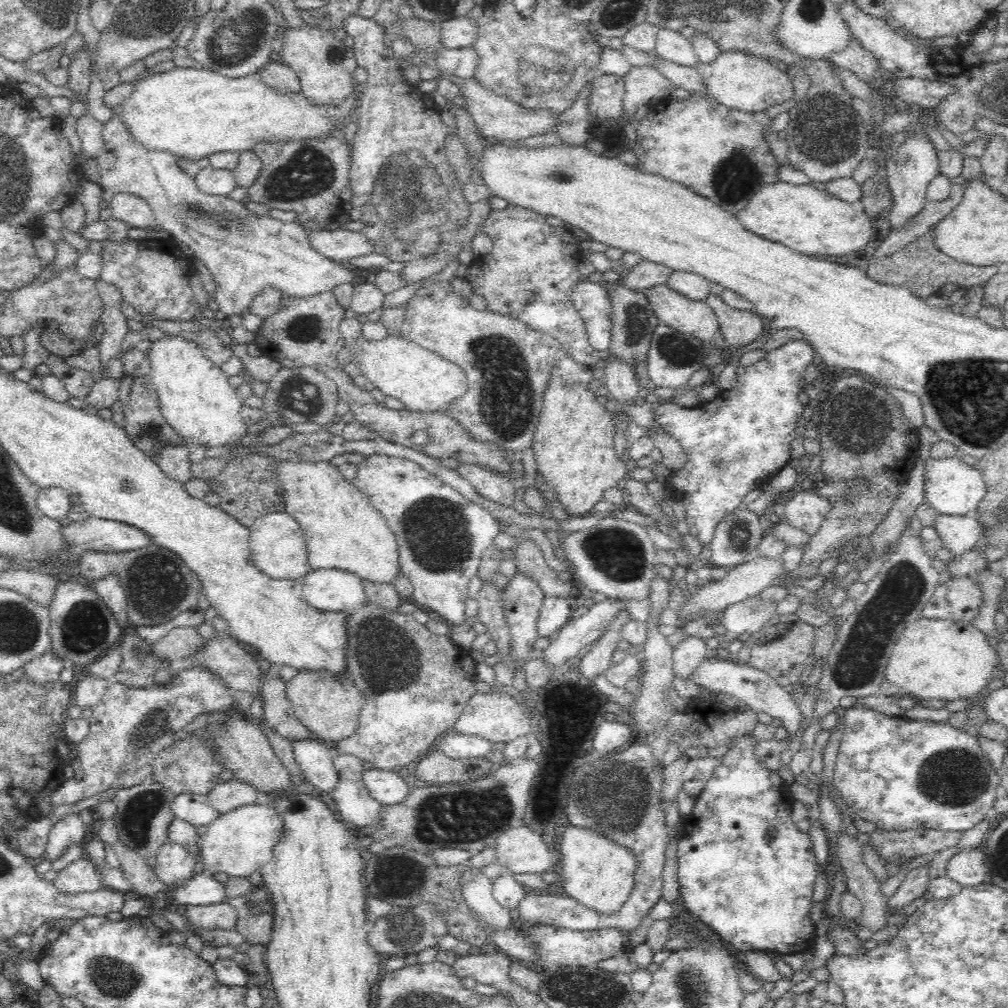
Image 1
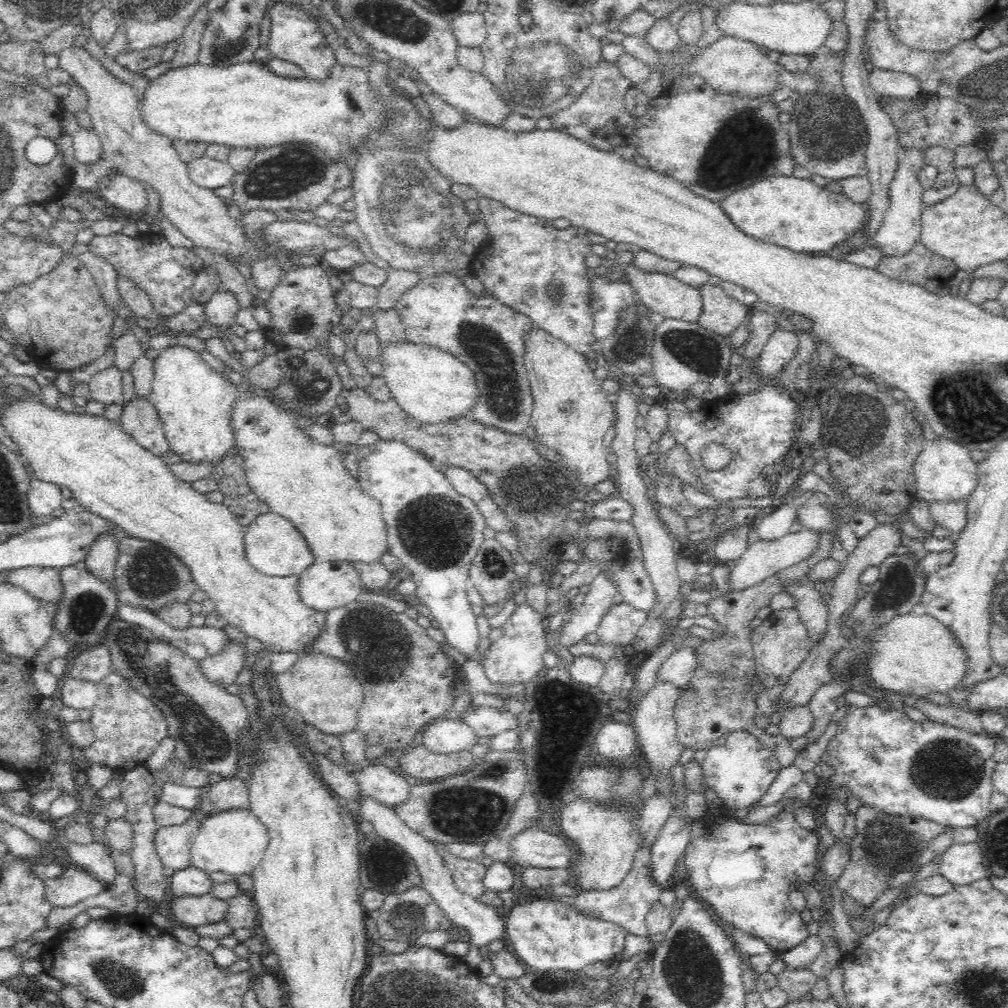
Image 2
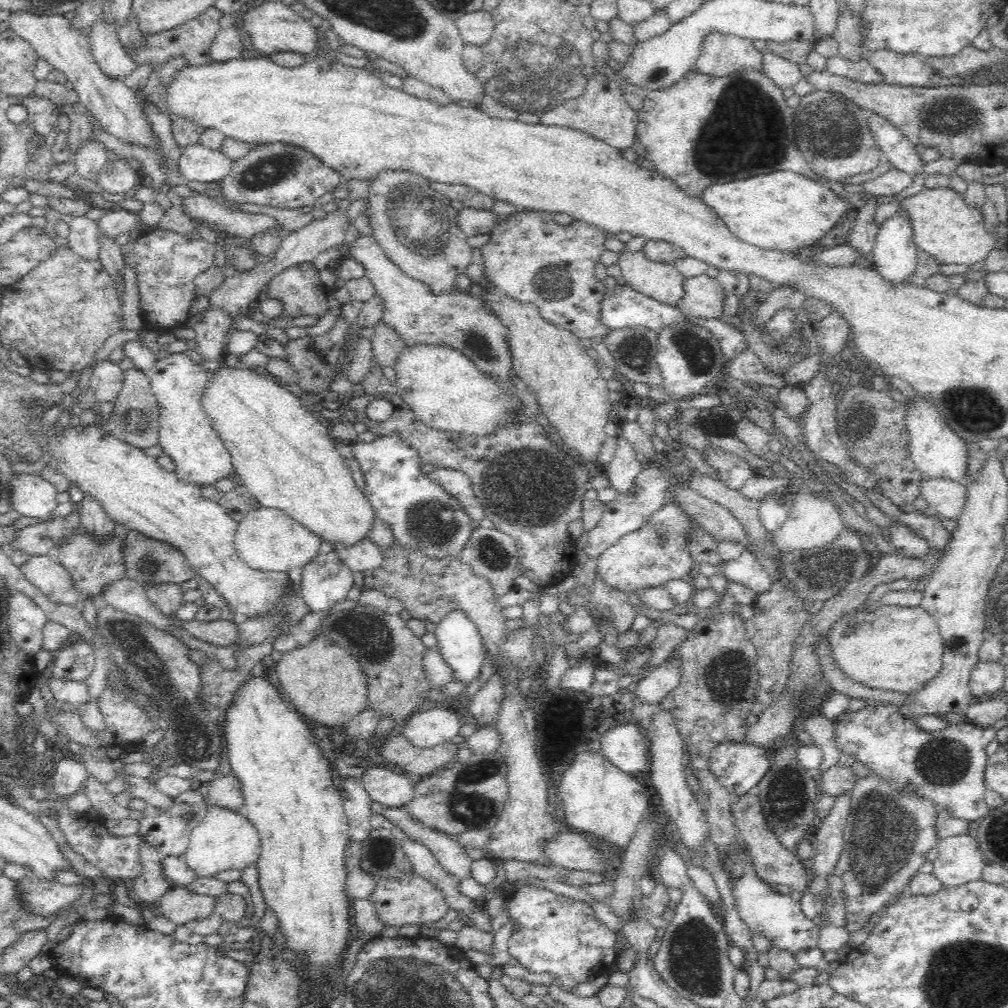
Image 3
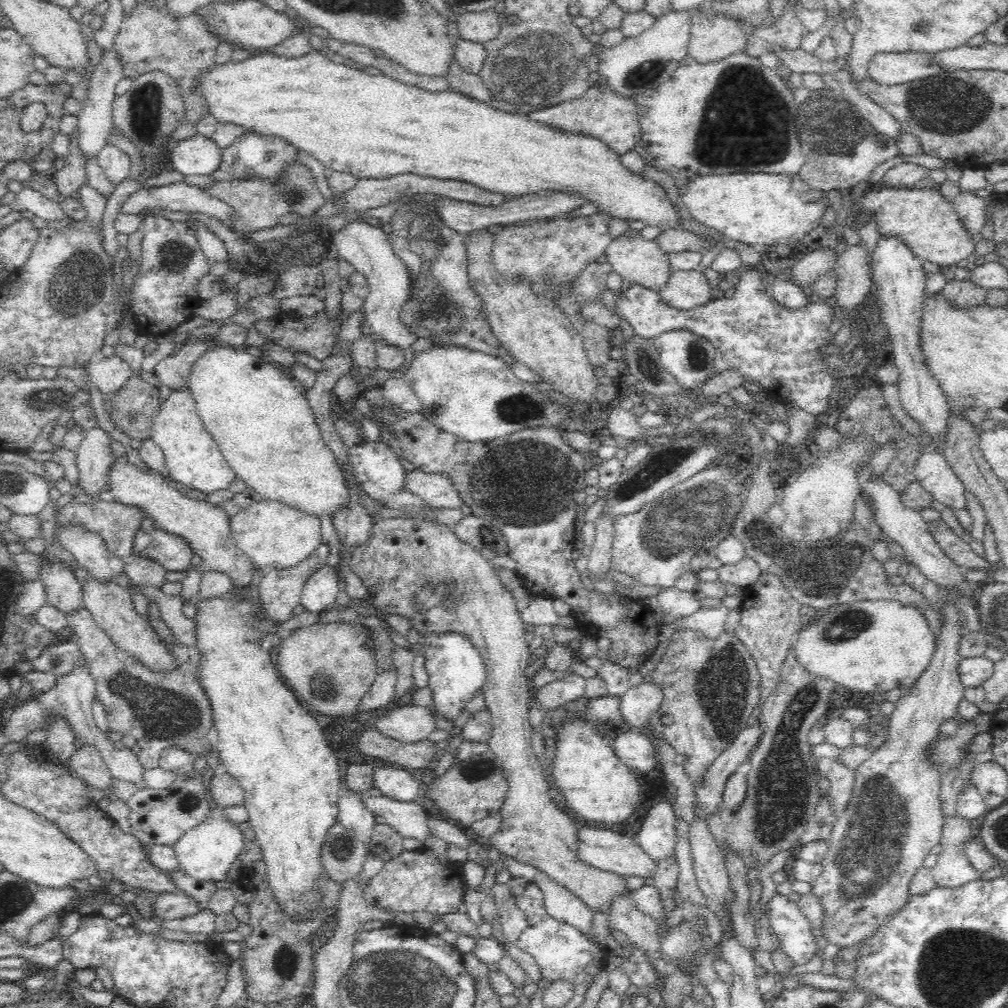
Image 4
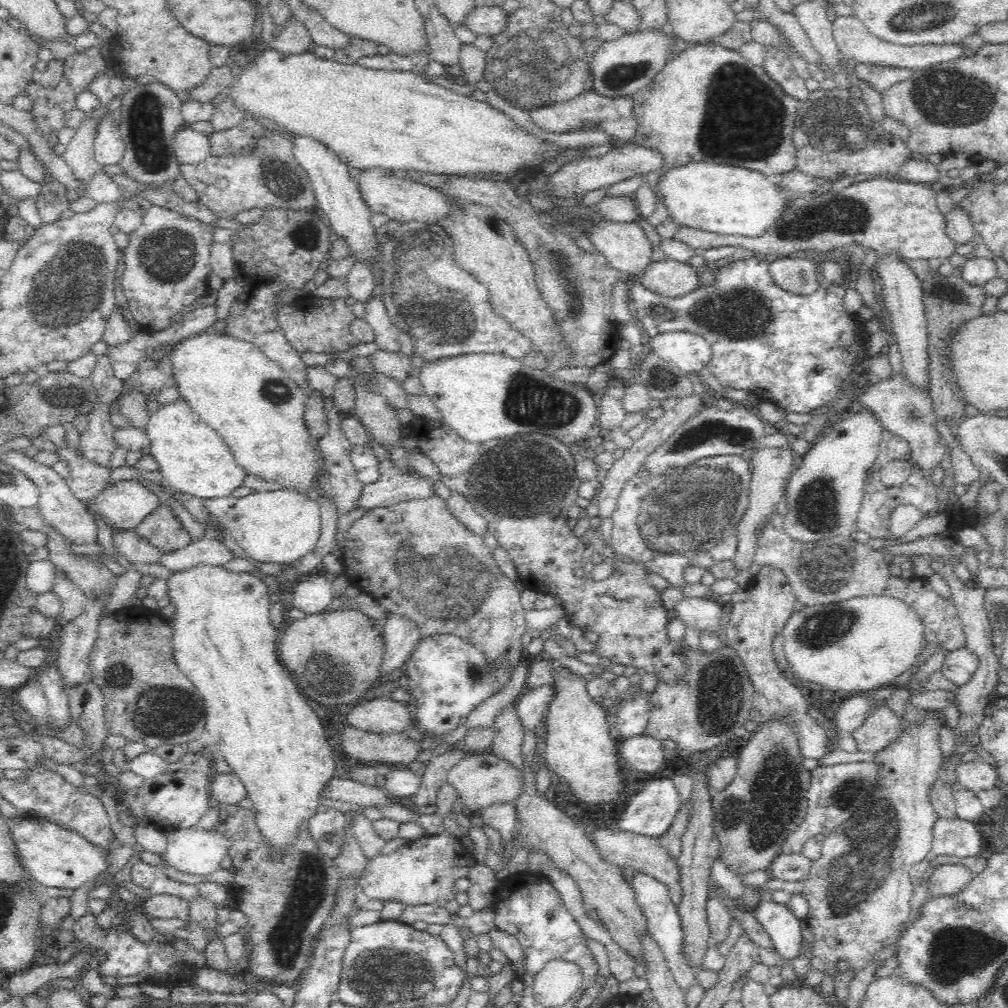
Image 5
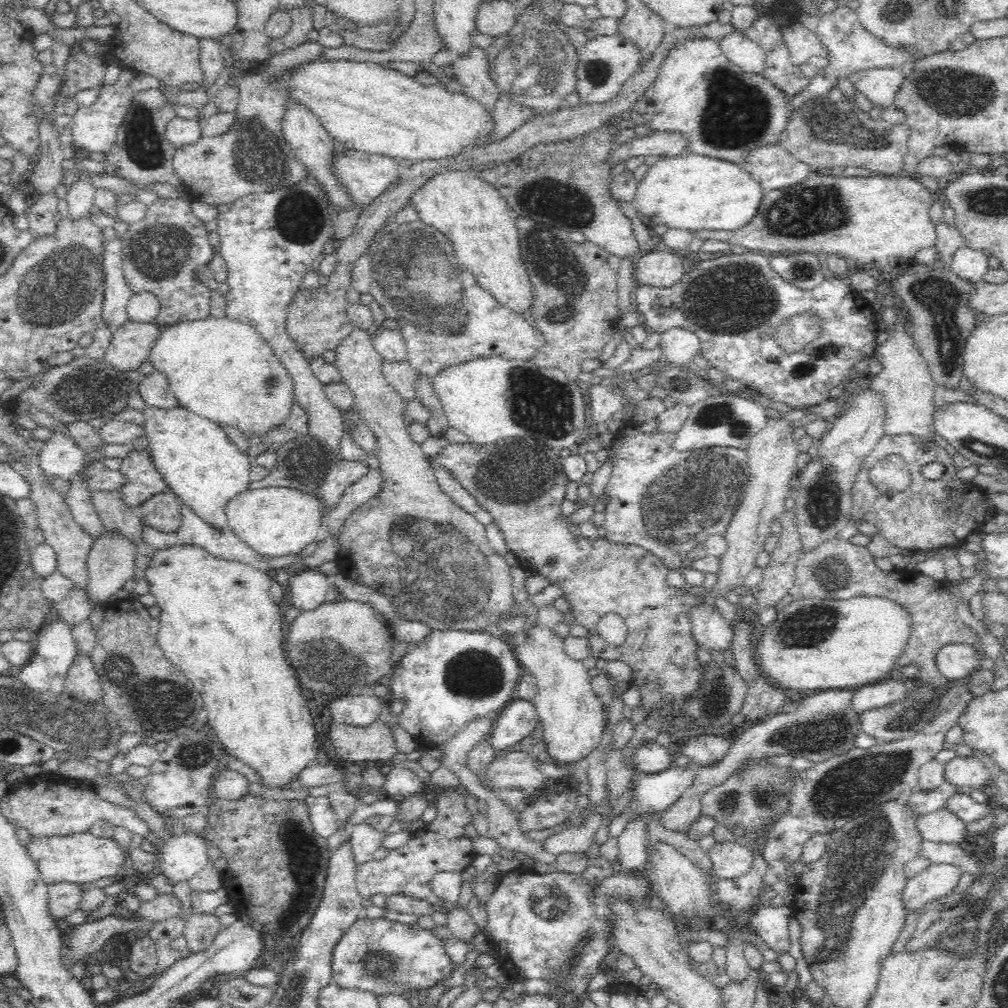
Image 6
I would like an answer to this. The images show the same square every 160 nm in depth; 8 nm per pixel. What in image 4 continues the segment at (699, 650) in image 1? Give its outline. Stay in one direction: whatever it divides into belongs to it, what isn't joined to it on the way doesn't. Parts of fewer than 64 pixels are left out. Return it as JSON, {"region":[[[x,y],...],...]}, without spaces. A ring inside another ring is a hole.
{"region":[[[650,680],[630,686],[619,700],[619,716],[628,729],[642,731],[649,718],[656,713],[663,694]]]}

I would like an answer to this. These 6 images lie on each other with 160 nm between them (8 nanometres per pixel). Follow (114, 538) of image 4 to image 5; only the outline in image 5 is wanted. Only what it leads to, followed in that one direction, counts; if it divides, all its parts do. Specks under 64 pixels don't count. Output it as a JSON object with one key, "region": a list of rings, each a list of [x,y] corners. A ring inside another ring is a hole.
{"region":[[[130,479],[112,484],[94,503],[86,506],[91,506],[110,528],[134,530],[159,504],[160,498],[152,488],[138,479]]]}

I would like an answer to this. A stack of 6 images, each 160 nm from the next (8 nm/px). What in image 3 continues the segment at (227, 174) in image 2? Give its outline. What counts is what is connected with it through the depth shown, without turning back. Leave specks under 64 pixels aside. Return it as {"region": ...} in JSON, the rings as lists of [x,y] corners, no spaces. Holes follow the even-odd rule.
{"region":[[[200,142],[181,149],[179,172],[187,182],[217,182],[230,172],[232,160],[221,149],[211,149]]]}

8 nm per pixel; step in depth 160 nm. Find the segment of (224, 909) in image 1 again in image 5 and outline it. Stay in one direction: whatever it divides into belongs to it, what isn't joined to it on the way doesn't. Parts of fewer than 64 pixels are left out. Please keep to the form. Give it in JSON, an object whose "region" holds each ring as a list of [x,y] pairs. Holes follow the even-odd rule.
{"region":[[[155,894],[140,901],[143,912],[150,918],[187,920],[189,904],[187,900],[169,894]]]}

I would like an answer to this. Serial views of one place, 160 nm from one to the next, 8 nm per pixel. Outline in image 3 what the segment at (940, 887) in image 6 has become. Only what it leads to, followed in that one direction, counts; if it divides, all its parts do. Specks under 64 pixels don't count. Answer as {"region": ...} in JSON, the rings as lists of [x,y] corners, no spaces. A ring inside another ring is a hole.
{"region":[[[968,832],[952,835],[941,838],[935,847],[937,854],[933,861],[933,873],[944,887],[960,886],[981,878],[985,860],[979,851],[977,837],[968,835]]]}

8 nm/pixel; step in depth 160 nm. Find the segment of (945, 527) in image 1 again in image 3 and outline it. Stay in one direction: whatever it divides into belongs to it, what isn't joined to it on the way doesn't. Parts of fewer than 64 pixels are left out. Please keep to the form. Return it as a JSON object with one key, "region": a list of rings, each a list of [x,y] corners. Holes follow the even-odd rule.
{"region":[[[922,475],[920,496],[928,505],[927,512],[934,517],[957,521],[967,502],[967,485]]]}

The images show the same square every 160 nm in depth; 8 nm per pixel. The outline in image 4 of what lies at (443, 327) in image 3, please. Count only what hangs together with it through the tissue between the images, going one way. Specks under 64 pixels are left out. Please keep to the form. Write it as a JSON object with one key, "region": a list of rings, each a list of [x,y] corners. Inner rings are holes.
{"region":[[[350,218],[350,222],[342,230],[331,231],[329,234],[331,252],[340,259],[347,260],[360,272],[369,286],[368,296],[361,308],[370,326],[371,334],[390,346],[401,349],[411,348],[414,340],[413,332],[399,322],[399,308],[405,303],[411,291],[411,280],[408,269],[395,255],[388,236],[381,228],[376,228],[364,222],[362,218]]]}

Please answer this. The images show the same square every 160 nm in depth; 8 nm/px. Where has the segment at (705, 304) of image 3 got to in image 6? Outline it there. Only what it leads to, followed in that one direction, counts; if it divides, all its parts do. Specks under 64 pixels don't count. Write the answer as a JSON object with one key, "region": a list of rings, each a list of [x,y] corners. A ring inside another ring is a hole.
{"region":[[[664,250],[648,252],[634,263],[633,279],[637,285],[654,285],[654,287],[669,287],[680,280],[687,266],[681,257]]]}

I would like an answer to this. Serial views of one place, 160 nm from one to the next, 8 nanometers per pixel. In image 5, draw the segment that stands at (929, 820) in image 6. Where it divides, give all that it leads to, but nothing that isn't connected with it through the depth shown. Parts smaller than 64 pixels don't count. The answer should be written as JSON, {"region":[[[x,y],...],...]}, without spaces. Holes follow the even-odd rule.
{"region":[[[938,817],[933,824],[931,844],[936,856],[966,858],[978,856],[981,850],[981,835],[973,821],[961,818]]]}

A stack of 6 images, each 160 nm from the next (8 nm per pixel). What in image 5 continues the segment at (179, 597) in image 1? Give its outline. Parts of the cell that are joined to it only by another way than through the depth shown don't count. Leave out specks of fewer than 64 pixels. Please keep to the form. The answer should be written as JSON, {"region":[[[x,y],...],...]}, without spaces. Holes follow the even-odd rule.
{"region":[[[162,504],[154,512],[150,512],[136,530],[160,552],[184,548],[191,540],[188,530],[172,514],[172,508],[168,504]]]}

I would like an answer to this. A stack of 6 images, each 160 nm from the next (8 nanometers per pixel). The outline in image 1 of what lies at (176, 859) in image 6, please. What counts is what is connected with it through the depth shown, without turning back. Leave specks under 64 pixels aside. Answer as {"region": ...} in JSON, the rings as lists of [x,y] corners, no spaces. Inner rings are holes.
{"region":[[[255,802],[246,804],[240,808],[235,808],[223,815],[218,815],[206,828],[204,836],[198,838],[198,865],[199,869],[204,870],[210,875],[224,872],[232,878],[247,878],[250,874],[258,872],[259,868],[266,864],[274,854],[274,843],[281,831],[281,820],[273,808]]]}

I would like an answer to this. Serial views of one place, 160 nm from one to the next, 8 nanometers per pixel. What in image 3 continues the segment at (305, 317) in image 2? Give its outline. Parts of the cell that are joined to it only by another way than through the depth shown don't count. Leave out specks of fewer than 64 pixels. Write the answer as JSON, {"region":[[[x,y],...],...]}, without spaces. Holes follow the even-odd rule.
{"region":[[[310,263],[298,264],[269,281],[268,297],[282,301],[282,318],[322,317],[328,312],[327,293],[318,271]]]}

